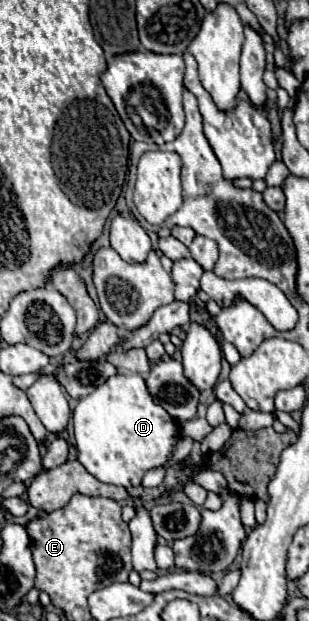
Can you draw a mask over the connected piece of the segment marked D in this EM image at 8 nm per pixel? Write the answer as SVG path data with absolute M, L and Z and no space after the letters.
M111 376L105 384L97 386L89 396L81 398L77 408L73 410L73 424L75 424L75 446L77 446L77 460L85 466L89 474L105 484L135 488L141 484L141 478L147 470L161 466L167 462L171 448L179 440L179 426L177 422L153 402L147 392L145 380L141 376Z

